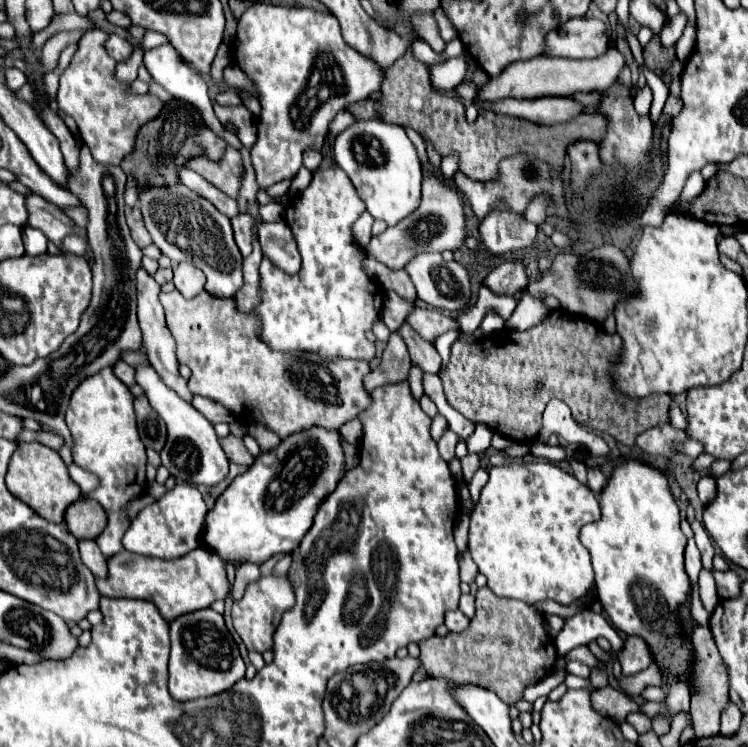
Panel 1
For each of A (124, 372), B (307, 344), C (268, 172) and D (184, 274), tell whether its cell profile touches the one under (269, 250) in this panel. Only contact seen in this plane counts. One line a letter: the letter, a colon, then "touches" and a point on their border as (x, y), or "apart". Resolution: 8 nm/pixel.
A: apart
B: touches (297, 249)
C: apart
D: apart

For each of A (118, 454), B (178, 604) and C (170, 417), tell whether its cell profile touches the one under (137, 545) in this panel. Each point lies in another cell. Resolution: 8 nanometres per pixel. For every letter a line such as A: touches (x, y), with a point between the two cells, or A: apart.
A: touches (124, 533)
B: touches (159, 557)
C: touches (188, 483)

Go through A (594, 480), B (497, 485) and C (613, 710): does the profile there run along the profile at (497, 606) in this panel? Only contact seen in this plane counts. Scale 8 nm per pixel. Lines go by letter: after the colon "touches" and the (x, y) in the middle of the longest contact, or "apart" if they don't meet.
A: apart
B: touches (508, 597)
C: apart

